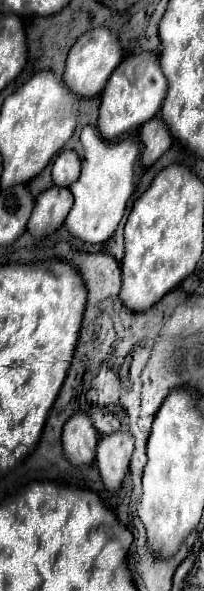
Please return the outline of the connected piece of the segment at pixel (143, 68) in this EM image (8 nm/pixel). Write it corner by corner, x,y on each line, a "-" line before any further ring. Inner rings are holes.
143,52
125,58
111,78
107,80
103,94
101,94
101,106
99,106
99,132
107,140
115,140
117,136
139,128
147,120
151,120
159,106
163,104
167,92
167,80
159,66
159,56
155,52

